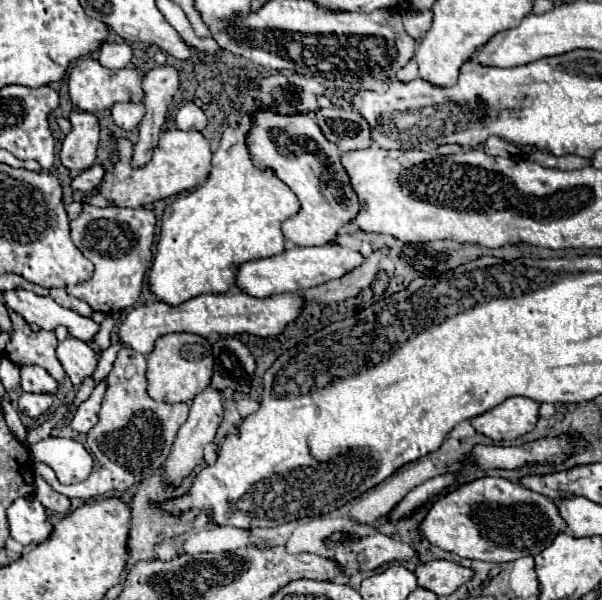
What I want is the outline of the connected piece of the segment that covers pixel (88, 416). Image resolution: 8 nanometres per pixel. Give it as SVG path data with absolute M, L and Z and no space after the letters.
M102 381L100 385L94 387L92 395L84 403L80 403L80 407L76 409L76 413L74 413L72 421L70 421L72 431L76 431L76 433L88 433L96 425L96 421L98 421L98 409L100 409L104 391L106 391L106 383Z

